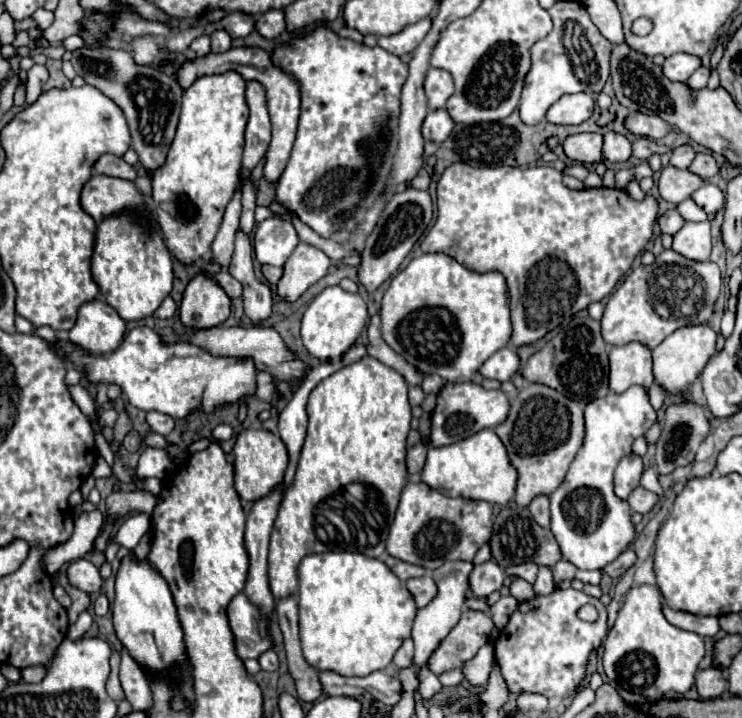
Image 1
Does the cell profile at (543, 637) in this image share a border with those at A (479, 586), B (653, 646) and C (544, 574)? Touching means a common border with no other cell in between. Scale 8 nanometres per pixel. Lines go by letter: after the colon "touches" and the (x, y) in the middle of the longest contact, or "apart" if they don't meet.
A: apart
B: touches (603, 639)
C: touches (546, 594)

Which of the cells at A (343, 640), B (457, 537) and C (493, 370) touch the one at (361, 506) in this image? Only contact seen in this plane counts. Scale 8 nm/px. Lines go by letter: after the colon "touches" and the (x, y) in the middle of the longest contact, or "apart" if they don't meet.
A: touches (328, 551)
B: touches (394, 515)
C: apart

